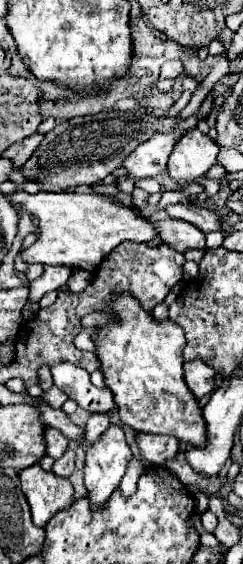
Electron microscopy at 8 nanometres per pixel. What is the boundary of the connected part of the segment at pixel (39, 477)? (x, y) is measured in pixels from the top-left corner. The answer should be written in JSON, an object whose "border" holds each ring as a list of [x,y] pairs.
{"border":[[[38,466],[24,468],[18,476],[22,482],[20,490],[30,504],[32,522],[38,528],[44,528],[56,512],[72,506],[74,490],[70,480],[56,478],[52,472],[44,472]]]}

